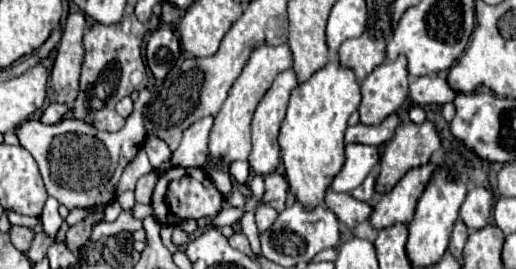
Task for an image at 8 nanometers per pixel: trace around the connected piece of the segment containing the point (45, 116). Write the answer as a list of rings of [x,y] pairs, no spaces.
[[[51,102],[51,104],[43,110],[43,114],[41,114],[41,122],[43,122],[43,124],[57,124],[67,112],[69,112],[69,106],[67,106],[67,104]]]

